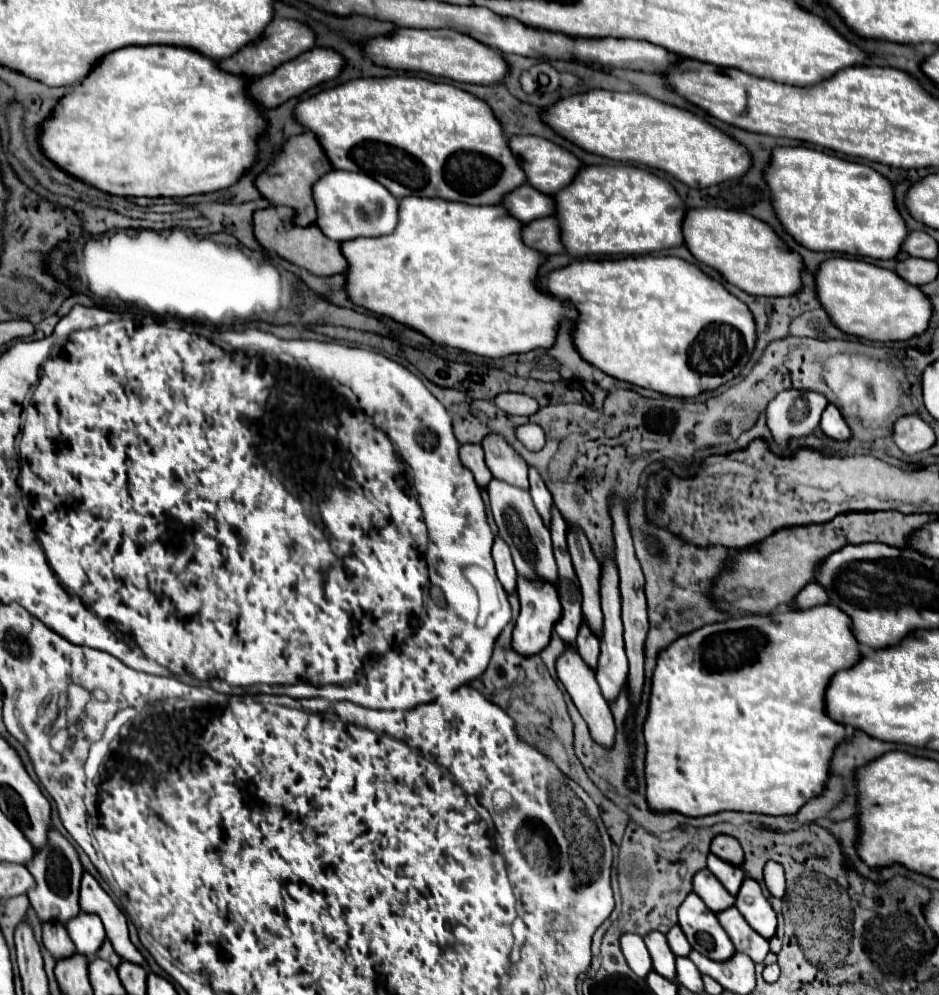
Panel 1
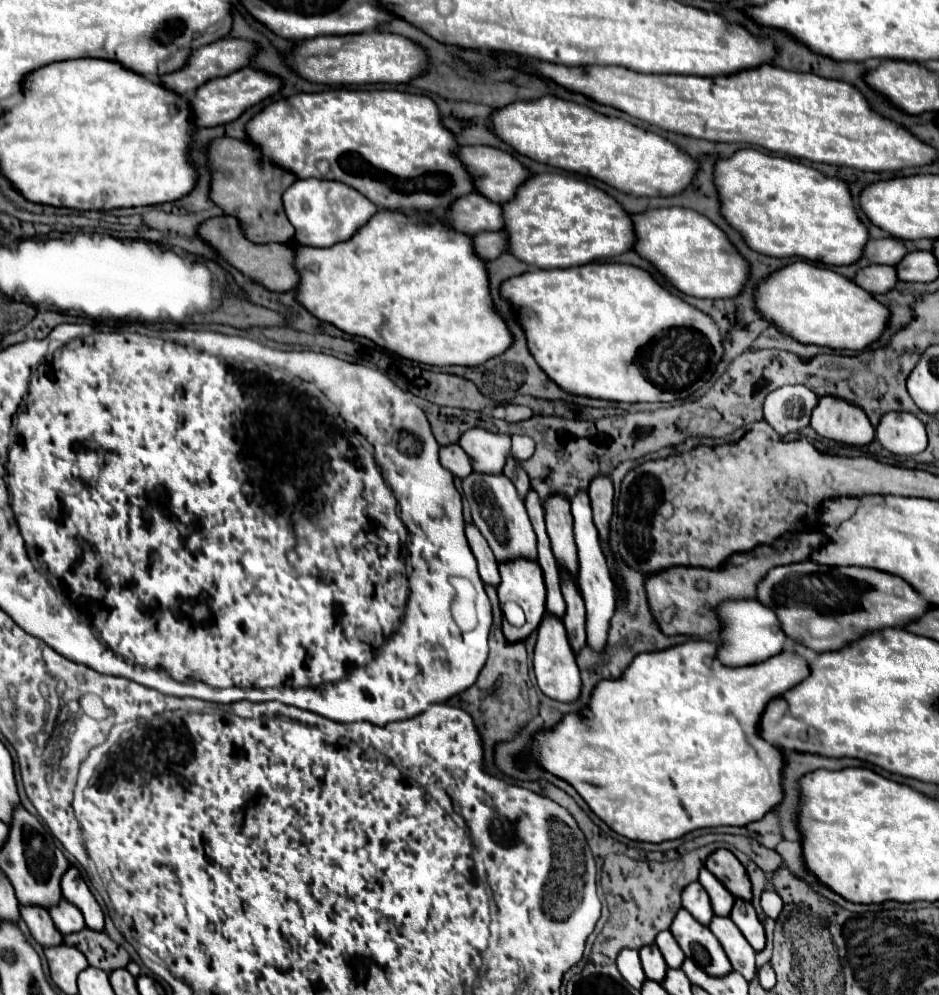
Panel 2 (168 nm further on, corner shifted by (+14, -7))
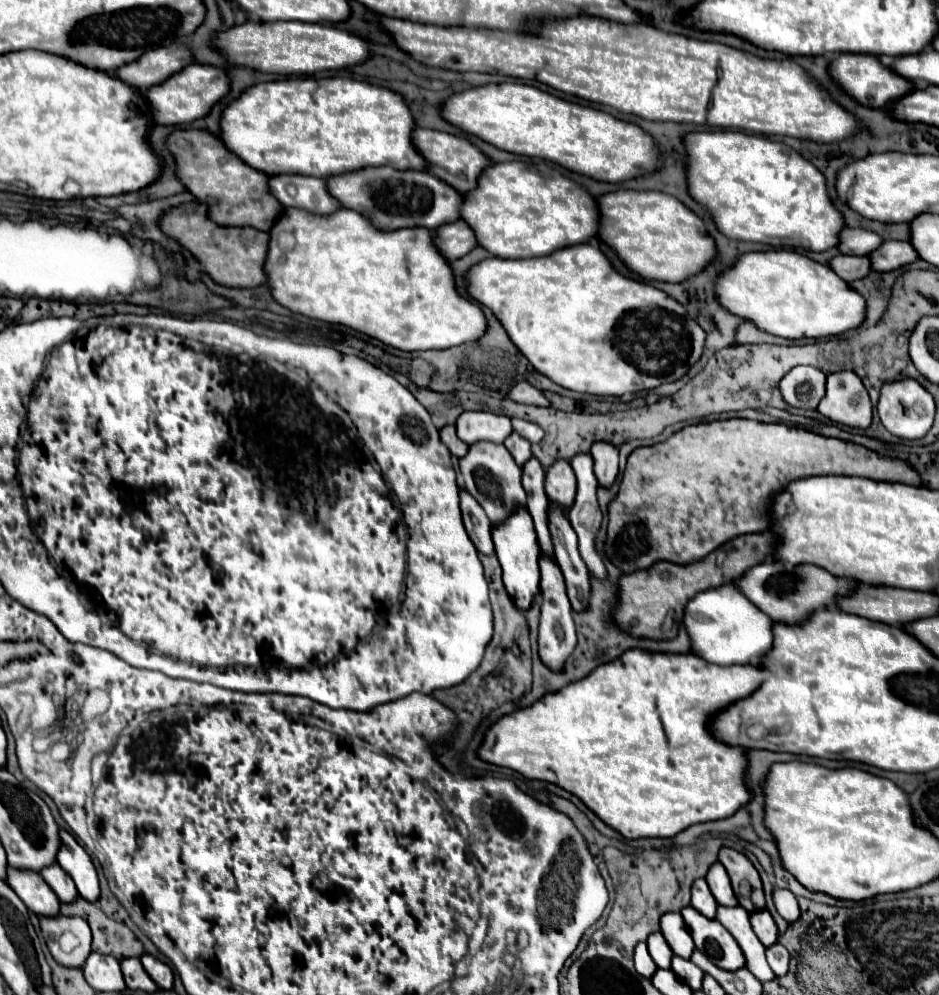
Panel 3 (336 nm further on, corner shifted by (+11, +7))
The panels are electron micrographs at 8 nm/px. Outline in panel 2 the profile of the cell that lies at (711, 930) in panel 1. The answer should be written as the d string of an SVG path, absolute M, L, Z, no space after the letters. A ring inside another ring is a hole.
M681 908L671 924L671 932L689 960L693 960L709 976L725 976L731 972L731 962L715 938L715 934L699 924L685 908Z

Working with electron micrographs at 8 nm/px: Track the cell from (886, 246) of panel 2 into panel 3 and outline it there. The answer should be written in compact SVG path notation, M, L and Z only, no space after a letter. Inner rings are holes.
M844 228L840 232L840 252L842 254L856 254L856 256L866 256L870 252L874 252L884 240L870 230L862 230L862 228Z

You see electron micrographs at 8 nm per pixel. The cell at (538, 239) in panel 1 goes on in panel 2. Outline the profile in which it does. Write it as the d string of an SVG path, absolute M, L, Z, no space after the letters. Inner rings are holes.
M481 232L481 234L475 234L471 240L473 240L475 254L485 262L495 260L507 248L505 232Z

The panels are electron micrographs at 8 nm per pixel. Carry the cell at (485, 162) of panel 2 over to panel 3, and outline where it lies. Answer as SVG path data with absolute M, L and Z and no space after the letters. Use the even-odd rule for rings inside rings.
M418 128L414 138L416 138L416 148L430 162L430 172L460 192L476 190L480 174L492 164L492 160L480 148L476 148L470 140L466 140L462 136L454 136L448 132L436 132L436 130L428 130L428 128Z

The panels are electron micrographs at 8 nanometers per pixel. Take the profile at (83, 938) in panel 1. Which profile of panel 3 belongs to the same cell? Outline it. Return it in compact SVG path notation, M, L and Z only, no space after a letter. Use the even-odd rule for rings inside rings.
M52 864L52 866L44 868L42 878L48 882L48 886L54 890L54 894L58 896L58 900L62 904L70 904L78 898L78 890L76 890L74 880L58 864Z

